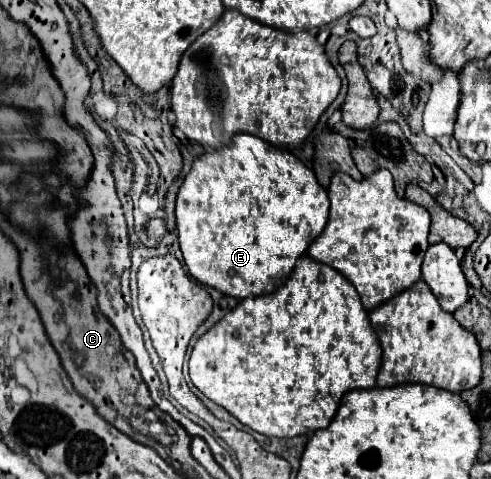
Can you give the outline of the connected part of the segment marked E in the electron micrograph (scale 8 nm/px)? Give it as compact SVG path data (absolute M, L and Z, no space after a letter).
M239 133L231 145L195 159L179 189L175 211L179 243L189 273L199 283L239 299L273 293L285 285L297 259L305 255L315 237L325 229L327 213L327 191L319 185L315 173L287 149L273 147L249 133Z

